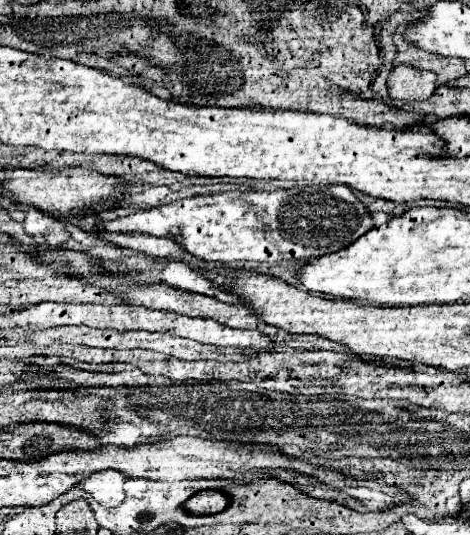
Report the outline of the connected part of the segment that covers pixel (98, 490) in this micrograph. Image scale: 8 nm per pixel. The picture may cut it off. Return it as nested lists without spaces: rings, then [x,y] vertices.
[[[102,470],[92,474],[90,478],[82,480],[80,486],[90,492],[102,506],[112,508],[118,506],[124,500],[124,482],[128,476],[116,472],[116,470]]]

